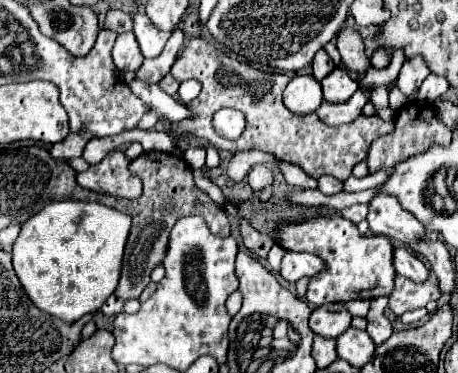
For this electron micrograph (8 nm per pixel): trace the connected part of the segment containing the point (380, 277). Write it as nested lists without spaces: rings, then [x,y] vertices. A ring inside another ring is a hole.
[[[338,212],[328,216],[316,216],[308,220],[280,222],[274,230],[274,240],[284,250],[310,252],[324,260],[324,270],[310,278],[306,300],[312,306],[348,300],[372,300],[378,296],[390,296],[394,288],[394,266],[390,262],[392,244],[384,236],[360,236],[354,222],[342,218]]]

